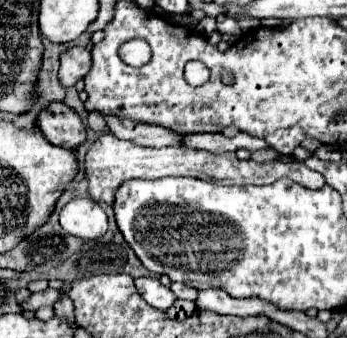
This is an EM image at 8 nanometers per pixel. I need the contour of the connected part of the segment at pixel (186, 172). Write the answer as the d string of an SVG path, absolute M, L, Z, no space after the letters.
M113 134L99 136L99 140L91 146L91 150L85 156L85 172L87 172L87 182L89 182L89 196L93 200L103 200L109 206L115 200L115 190L121 186L125 180L133 178L165 178L165 176L191 176L199 180L229 180L235 182L237 186L263 186L271 184L283 176L293 178L297 184L317 190L325 184L325 178L319 172L309 170L303 162L253 162L253 160L239 160L235 152L227 154L211 154L203 150L191 150L185 146L169 146L169 148L143 148L137 144L131 144L127 140L113 138Z

